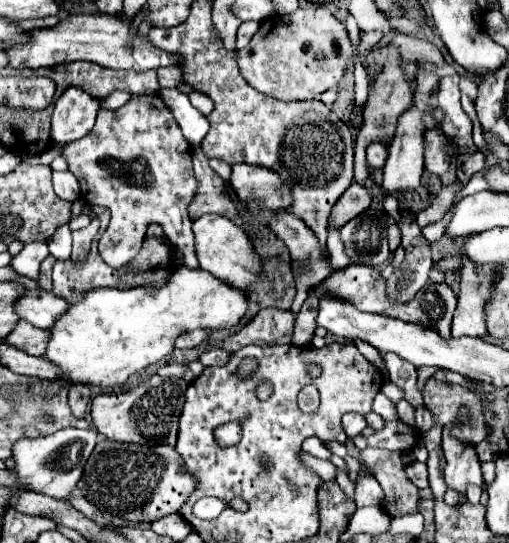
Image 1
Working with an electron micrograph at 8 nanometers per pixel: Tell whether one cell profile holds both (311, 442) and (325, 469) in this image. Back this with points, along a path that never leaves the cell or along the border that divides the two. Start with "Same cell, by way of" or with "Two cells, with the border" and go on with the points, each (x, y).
Two cells, with the border (302, 452), (309, 453), (310, 455), (312, 455), (312, 457), (317, 457), (318, 459), (323, 459), (324, 461), (330, 461)

